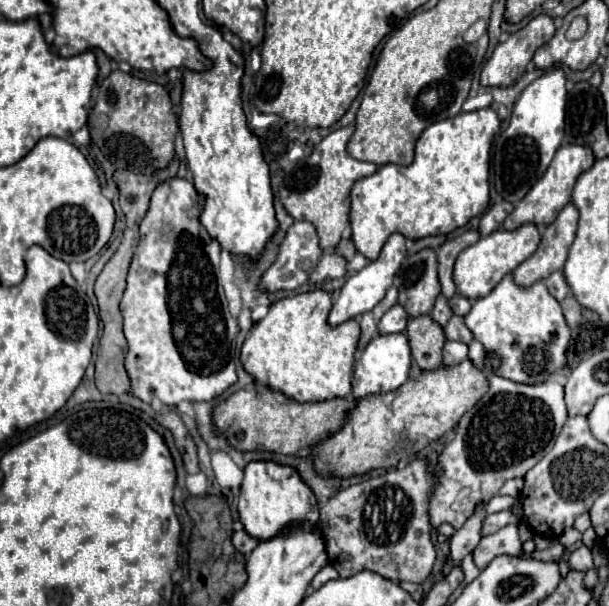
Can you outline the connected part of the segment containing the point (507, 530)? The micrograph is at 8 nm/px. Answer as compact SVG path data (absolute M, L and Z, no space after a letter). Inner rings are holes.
M509 524L501 528L499 532L481 538L479 546L475 548L475 564L479 570L483 570L493 558L501 554L511 554L511 556L523 556L523 546L519 540L518 525Z

